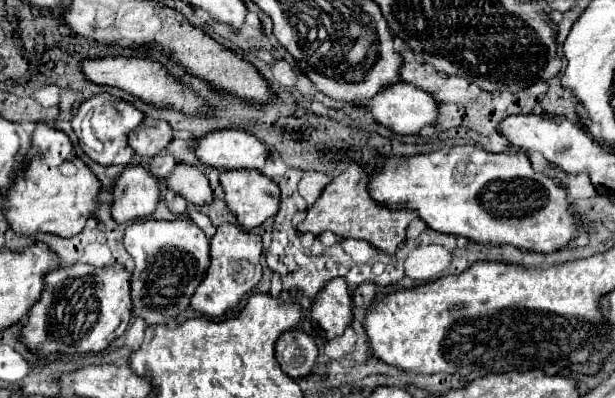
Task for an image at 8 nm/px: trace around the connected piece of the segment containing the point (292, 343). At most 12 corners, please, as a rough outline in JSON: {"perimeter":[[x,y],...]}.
{"perimeter":[[288,330],[276,360],[290,378],[306,376],[318,356],[314,338]]}

